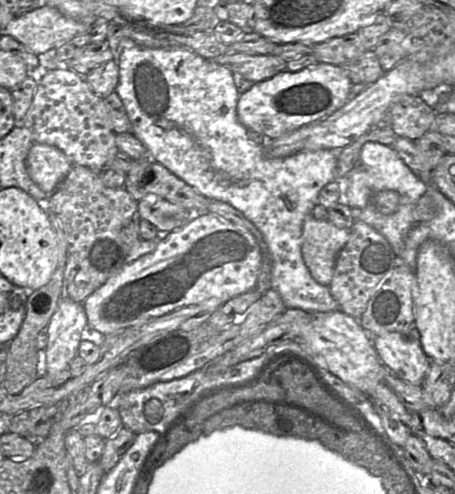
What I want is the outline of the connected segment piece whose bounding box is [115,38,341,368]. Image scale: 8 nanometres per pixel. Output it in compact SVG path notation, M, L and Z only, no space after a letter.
M131 38L121 40L116 61L119 82L115 89L123 101L132 133L144 144L149 157L208 198L230 204L239 210L261 232L272 261L271 287L281 296L287 308L272 323L243 340L231 350L212 360L223 368L260 356L267 349L295 355L301 353L301 331L313 315L340 309L328 286L318 283L310 274L302 256L302 227L305 217L318 203L320 190L336 179L337 157L341 150L301 151L284 158L265 156L265 147L248 138L248 129L237 117L240 93L228 68L206 59L187 47L145 48Z

